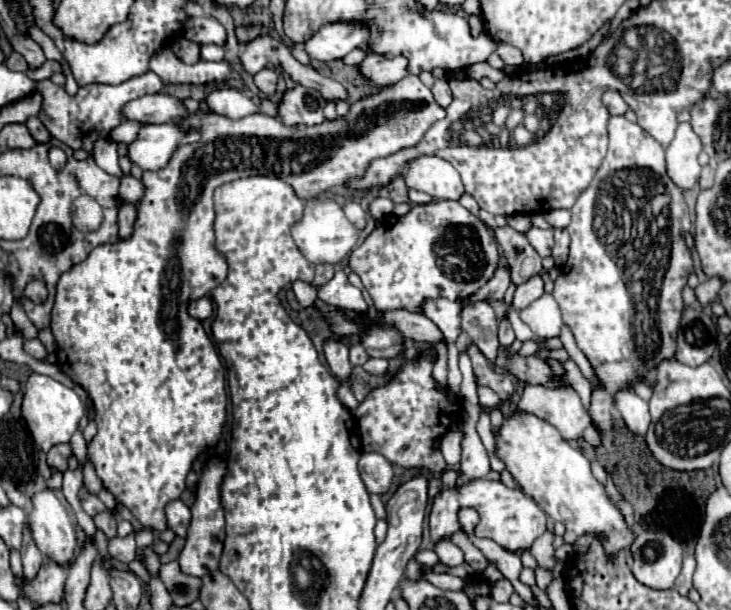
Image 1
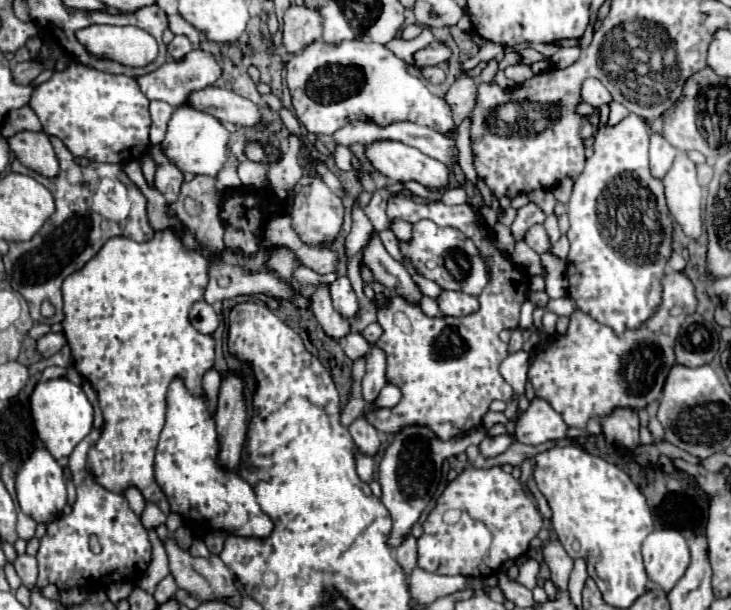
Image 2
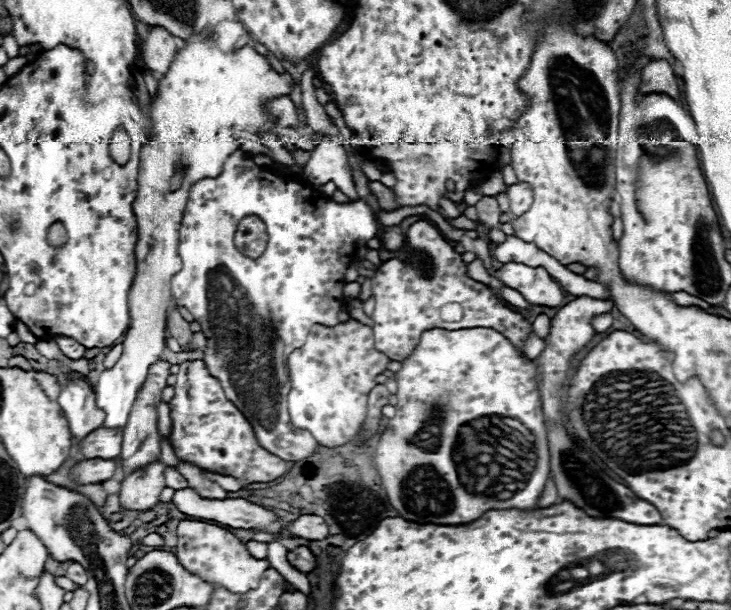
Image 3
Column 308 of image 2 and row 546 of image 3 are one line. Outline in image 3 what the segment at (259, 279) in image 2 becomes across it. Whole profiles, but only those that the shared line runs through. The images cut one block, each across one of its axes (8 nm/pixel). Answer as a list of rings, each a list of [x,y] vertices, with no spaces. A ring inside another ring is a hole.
[[[298,546],[298,548],[294,548],[294,550],[288,550],[288,562],[290,562],[296,570],[300,570],[300,572],[304,572],[304,574],[308,574],[308,572],[312,572],[312,570],[316,568],[314,554],[312,554],[306,546]]]

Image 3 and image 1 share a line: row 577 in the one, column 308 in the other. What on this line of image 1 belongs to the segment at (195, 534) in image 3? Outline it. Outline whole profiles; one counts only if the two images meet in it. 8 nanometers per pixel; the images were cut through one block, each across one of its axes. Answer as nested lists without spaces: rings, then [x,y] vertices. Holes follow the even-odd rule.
[[[312,198],[304,202],[304,214],[302,218],[292,226],[292,238],[296,242],[296,246],[300,248],[300,252],[304,254],[304,258],[312,264],[316,264],[316,278],[314,278],[314,286],[322,286],[324,282],[328,282],[332,278],[334,266],[336,262],[340,262],[344,256],[348,256],[358,240],[358,232],[354,228],[354,224],[344,216],[340,204],[332,198]]]

